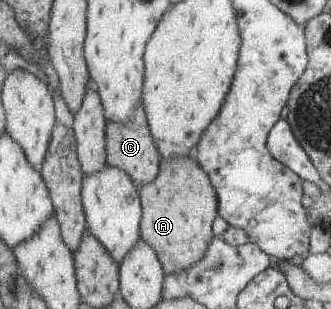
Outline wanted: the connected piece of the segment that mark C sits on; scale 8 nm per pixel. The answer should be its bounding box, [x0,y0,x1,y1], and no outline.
[106,102,161,190]

